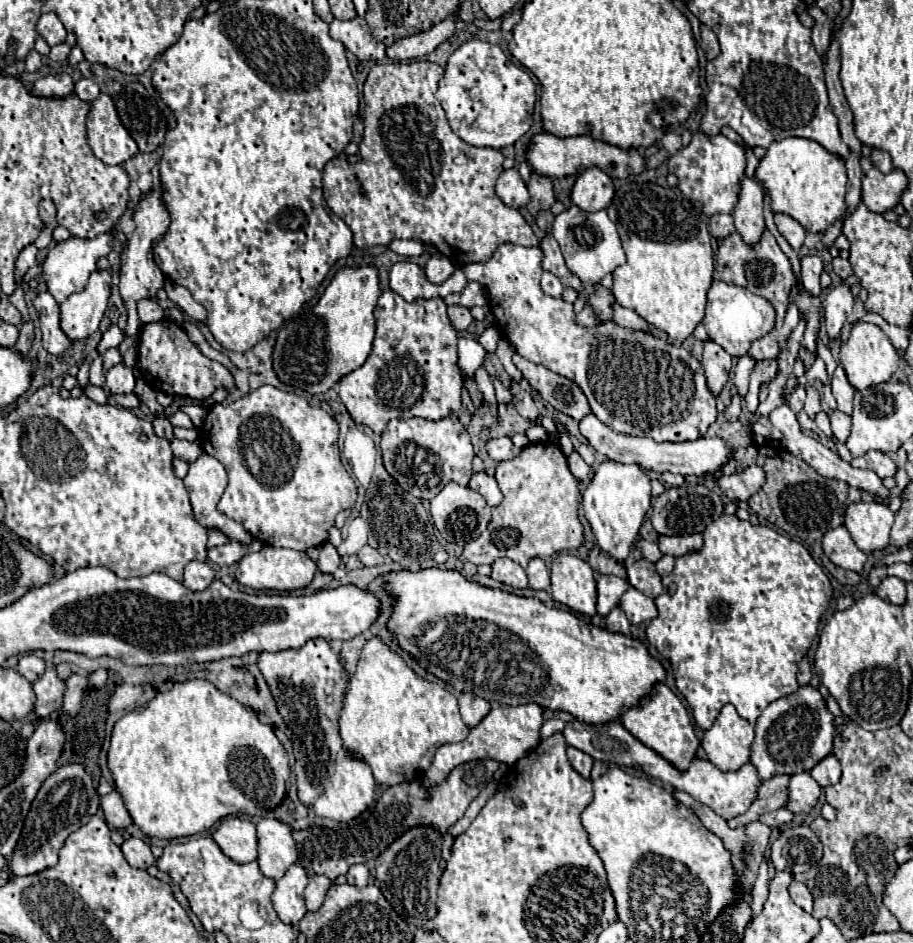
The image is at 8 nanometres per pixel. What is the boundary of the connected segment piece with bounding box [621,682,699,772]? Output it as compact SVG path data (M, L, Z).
M663 682L655 684L653 690L651 690L651 694L647 694L645 698L641 698L641 702L637 706L629 708L621 716L621 724L637 740L641 740L645 746L649 746L651 750L655 750L661 758L665 758L669 764L673 764L681 772L685 772L689 768L689 764L693 762L693 758L697 756L699 738L697 738L697 734L693 730L691 716L689 716L687 708L683 706L683 702Z

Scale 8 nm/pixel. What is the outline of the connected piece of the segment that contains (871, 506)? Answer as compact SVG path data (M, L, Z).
M851 502L845 512L845 528L863 552L883 550L889 544L893 512L877 502Z

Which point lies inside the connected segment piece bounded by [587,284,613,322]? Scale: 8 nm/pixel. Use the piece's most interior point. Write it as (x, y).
(601, 300)

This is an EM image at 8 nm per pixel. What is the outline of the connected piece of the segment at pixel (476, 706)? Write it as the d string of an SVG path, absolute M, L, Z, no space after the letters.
M469 692L469 694L461 694L459 696L459 710L461 710L463 722L469 728L473 728L473 726L477 726L489 714L491 706L489 706L487 700L483 700L483 698L479 698L479 696Z

